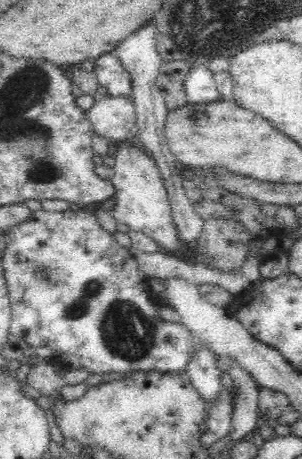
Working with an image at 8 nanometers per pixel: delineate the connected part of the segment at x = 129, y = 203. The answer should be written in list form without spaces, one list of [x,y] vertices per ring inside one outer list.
[[[126,141],[118,143],[116,164],[113,167],[114,176],[111,178],[115,188],[114,199],[116,206],[112,213],[117,223],[125,223],[130,230],[134,230],[152,238],[158,244],[158,251],[178,256],[182,251],[181,239],[176,229],[166,186],[159,168],[142,146],[134,143],[128,145]]]

